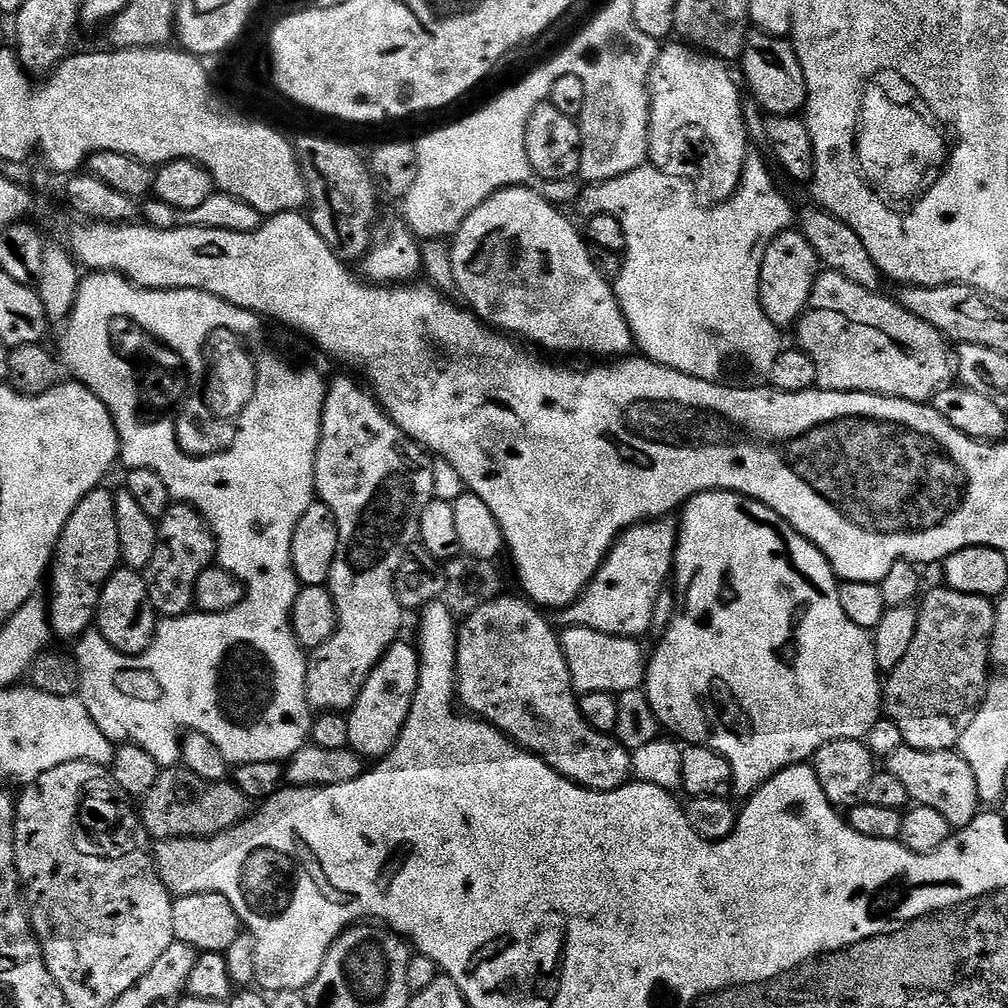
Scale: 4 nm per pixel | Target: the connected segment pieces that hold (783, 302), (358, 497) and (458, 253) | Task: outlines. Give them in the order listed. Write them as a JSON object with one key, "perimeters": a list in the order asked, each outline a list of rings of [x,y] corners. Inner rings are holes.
{"perimeters":[[[[789,230],[775,236],[770,242],[770,246],[766,246],[761,264],[760,296],[765,321],[781,330],[787,330],[788,327],[791,329],[799,324],[800,315],[806,310],[806,306],[810,302],[810,294],[814,290],[821,271],[820,259],[814,254],[810,242],[806,242],[806,238],[801,232]]],[[[340,376],[327,385],[320,449],[314,466],[319,503],[330,506],[338,522],[338,554],[334,554],[334,566],[330,566],[326,585],[334,598],[338,622],[332,637],[322,642],[322,646],[311,649],[306,670],[306,698],[316,714],[351,712],[374,666],[378,666],[390,646],[401,639],[400,627],[406,613],[394,594],[394,578],[404,556],[417,543],[422,510],[426,510],[436,495],[433,457],[394,423],[375,395],[361,384],[348,376]]],[[[525,186],[498,190],[469,214],[456,231],[451,241],[452,276],[461,294],[468,299],[467,307],[485,324],[537,349],[545,348],[540,349],[545,353],[589,352],[592,356],[604,356],[600,358],[627,357],[633,351],[634,337],[616,300],[613,285],[594,270],[581,229],[579,232],[534,189]]]]}

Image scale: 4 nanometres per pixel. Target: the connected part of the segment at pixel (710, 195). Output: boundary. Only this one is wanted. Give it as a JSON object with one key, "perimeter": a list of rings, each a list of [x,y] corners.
{"perimeter":[[[668,42],[661,47],[660,53],[656,55],[656,61],[654,62],[654,66],[652,67],[652,72],[648,75],[648,92],[649,92],[649,144],[648,144],[648,160],[650,164],[656,167],[660,171],[664,171],[668,175],[673,175],[674,178],[680,178],[688,181],[689,184],[695,189],[695,195],[699,197],[701,201],[707,202],[709,205],[720,204],[724,200],[728,200],[731,196],[736,193],[736,187],[740,184],[740,179],[742,178],[742,170],[746,166],[746,161],[744,160],[748,156],[748,139],[750,139],[750,133],[748,130],[748,125],[746,123],[746,115],[744,116],[744,108],[740,105],[740,88],[741,85],[738,83],[736,85],[736,80],[732,77],[732,72],[727,63],[721,60],[719,56],[710,56],[706,52],[699,51],[683,42],[675,42],[676,44],[672,44],[673,42]]]}

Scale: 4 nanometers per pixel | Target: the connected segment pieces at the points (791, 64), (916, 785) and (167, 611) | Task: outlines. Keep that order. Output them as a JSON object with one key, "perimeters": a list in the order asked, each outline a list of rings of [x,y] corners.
{"perimeters":[[[[753,31],[751,35],[749,35],[748,40],[744,44],[744,55],[740,57],[738,61],[739,67],[744,67],[744,80],[743,83],[746,85],[748,83],[748,88],[752,91],[752,96],[757,100],[758,103],[761,104],[762,107],[765,108],[765,113],[768,116],[795,116],[797,114],[803,113],[804,103],[808,100],[808,88],[804,84],[804,75],[802,74],[802,66],[800,65],[800,59],[798,58],[798,54],[794,50],[794,46],[792,45],[792,40],[782,37],[782,36],[771,36],[770,34],[766,34],[765,32]]],[[[902,747],[894,750],[890,758],[886,761],[886,770],[906,786],[906,794],[913,805],[921,804],[930,806],[930,810],[938,810],[946,822],[952,824],[953,829],[959,830],[965,828],[969,822],[981,811],[982,801],[978,794],[978,782],[974,782],[974,770],[966,766],[966,762],[960,757],[956,750],[918,750],[917,748]]],[[[179,502],[173,503],[172,509],[158,521],[156,533],[158,546],[154,546],[154,558],[150,558],[150,566],[142,573],[148,603],[160,618],[189,615],[196,602],[194,586],[198,582],[198,574],[213,567],[216,560],[216,537],[196,509]]]]}

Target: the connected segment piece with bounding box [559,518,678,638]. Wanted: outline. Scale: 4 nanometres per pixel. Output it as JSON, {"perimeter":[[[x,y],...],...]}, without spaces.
{"perimeter":[[[661,518],[650,520],[643,524],[635,524],[632,528],[620,533],[612,549],[608,551],[608,557],[602,562],[598,574],[584,593],[579,596],[573,604],[559,613],[561,625],[575,626],[578,628],[589,628],[598,630],[602,634],[614,634],[615,636],[631,636],[640,638],[645,635],[654,618],[654,602],[658,594],[665,591],[667,582],[674,572],[674,561],[676,559],[676,538],[678,528],[671,519]]]}

